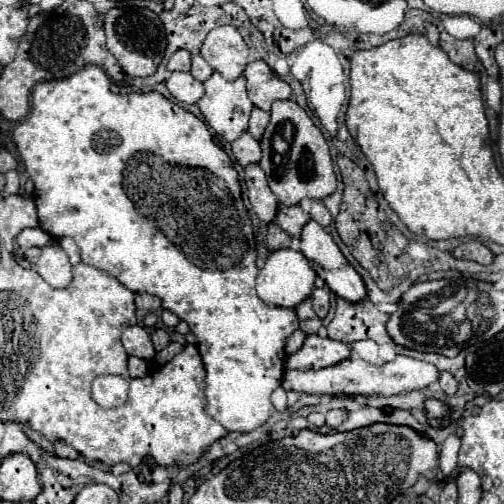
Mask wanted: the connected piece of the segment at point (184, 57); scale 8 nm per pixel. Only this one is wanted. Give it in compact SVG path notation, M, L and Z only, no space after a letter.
M178 50L168 60L168 70L190 70L190 52Z

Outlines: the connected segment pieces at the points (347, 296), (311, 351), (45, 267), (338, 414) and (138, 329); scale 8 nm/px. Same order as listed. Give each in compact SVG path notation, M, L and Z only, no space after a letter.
M310 220L310 222L304 226L302 238L300 238L300 250L302 250L302 254L304 254L310 262L318 264L318 266L314 266L316 274L328 284L328 288L330 288L336 296L340 296L340 298L344 298L344 300L348 300L348 302L354 302L354 304L356 304L356 302L362 302L362 300L366 298L364 280L362 280L360 274L354 270L354 266L348 264L348 260L344 258L344 254L342 254L340 248L336 246L334 238L332 238L324 228L320 228L320 224L316 224L314 220Z
M308 336L304 346L286 358L286 368L326 368L346 360L350 356L350 346L332 338Z
M44 246L40 260L36 262L36 272L54 288L66 288L72 282L72 266L68 254L58 246Z
M330 410L330 412L326 414L326 424L328 424L330 428L338 428L346 418L348 418L348 412L346 412L346 410Z
M126 326L122 332L122 344L130 356L152 360L156 354L152 340L142 326Z

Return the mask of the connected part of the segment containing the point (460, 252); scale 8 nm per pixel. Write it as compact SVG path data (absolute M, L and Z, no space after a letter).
M476 240L460 244L452 254L456 258L468 258L468 260L474 260L478 264L492 264L492 260L494 260L494 254L482 242L476 242Z

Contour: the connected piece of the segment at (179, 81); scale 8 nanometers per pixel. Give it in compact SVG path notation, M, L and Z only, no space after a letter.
M172 72L166 80L166 88L182 104L196 104L204 96L204 86L190 72Z

